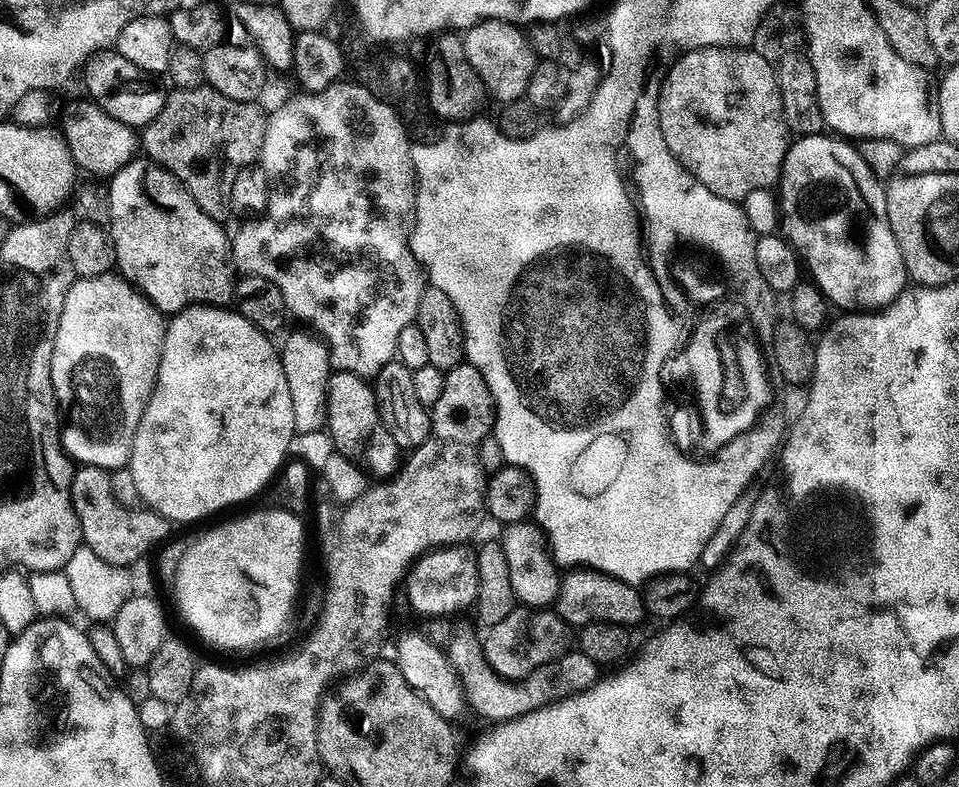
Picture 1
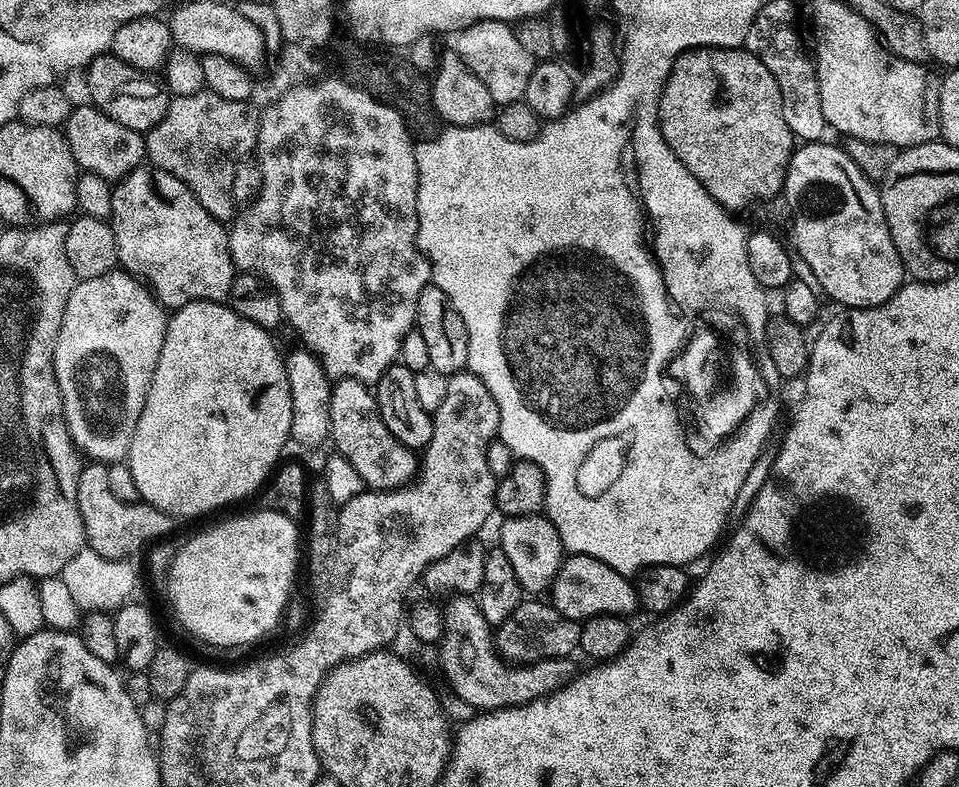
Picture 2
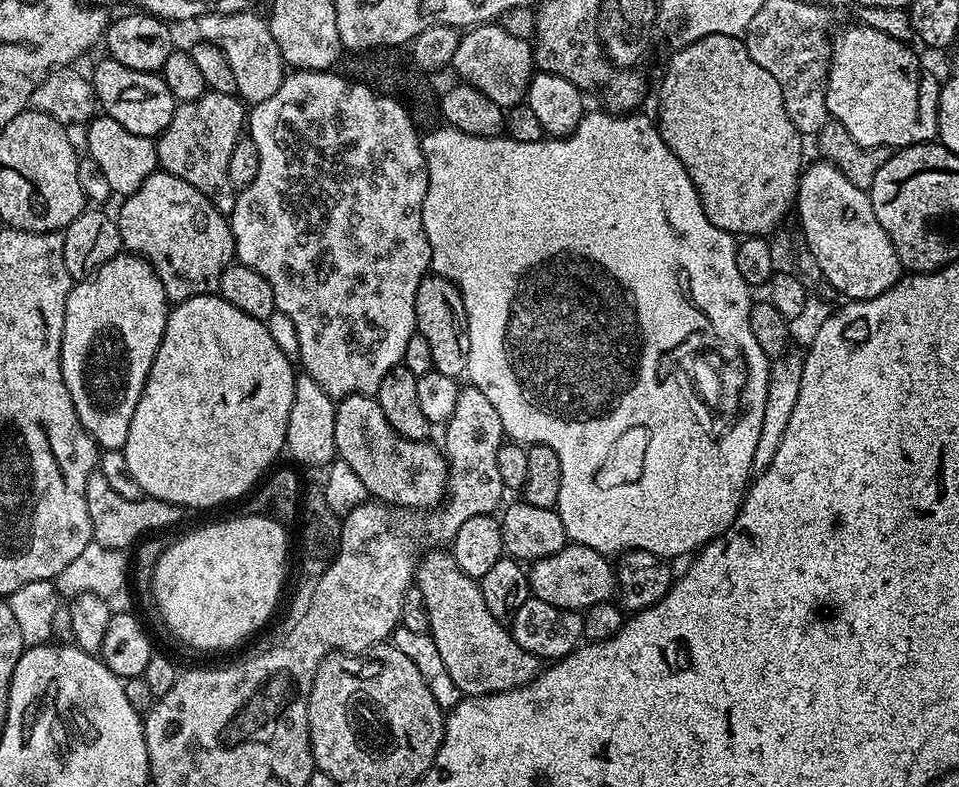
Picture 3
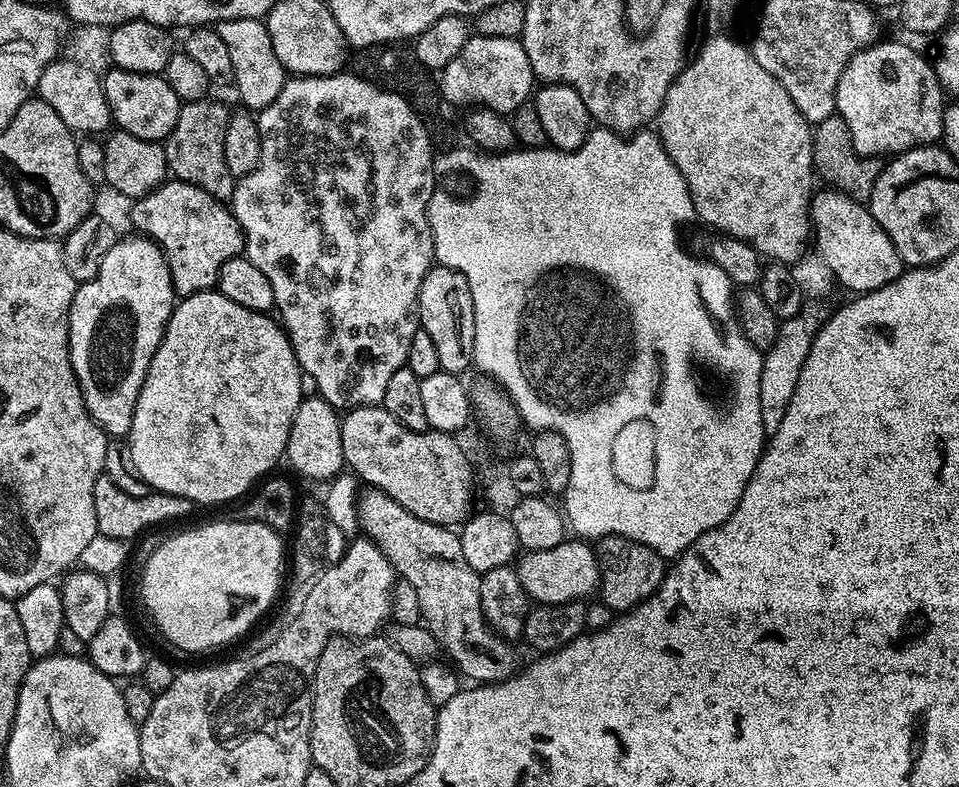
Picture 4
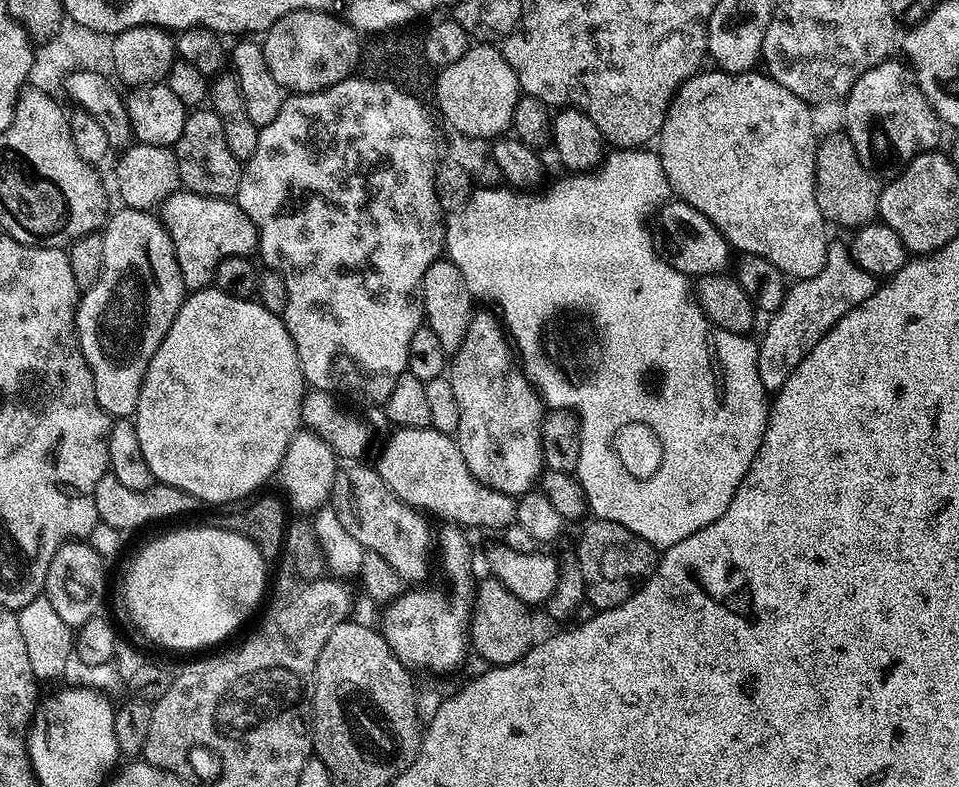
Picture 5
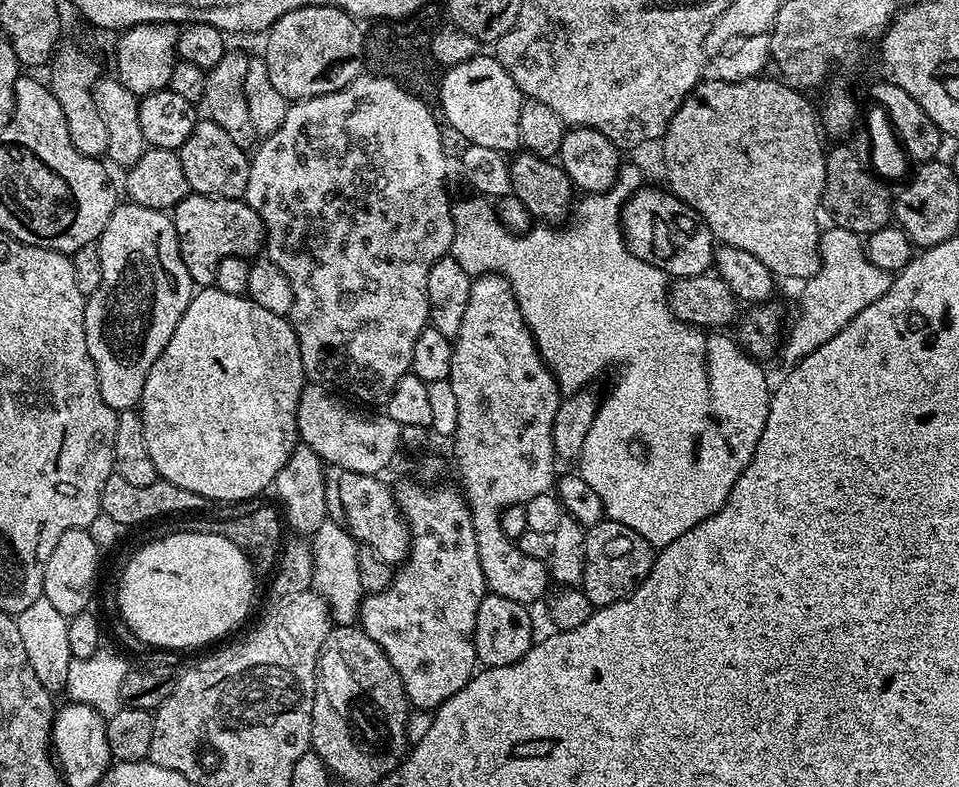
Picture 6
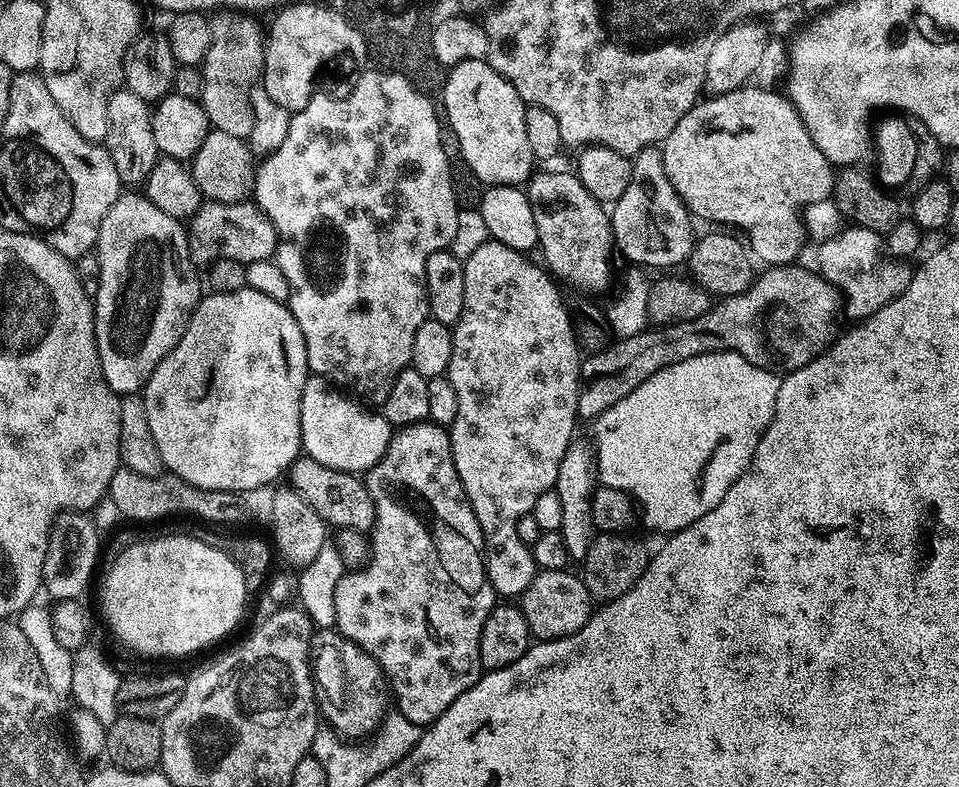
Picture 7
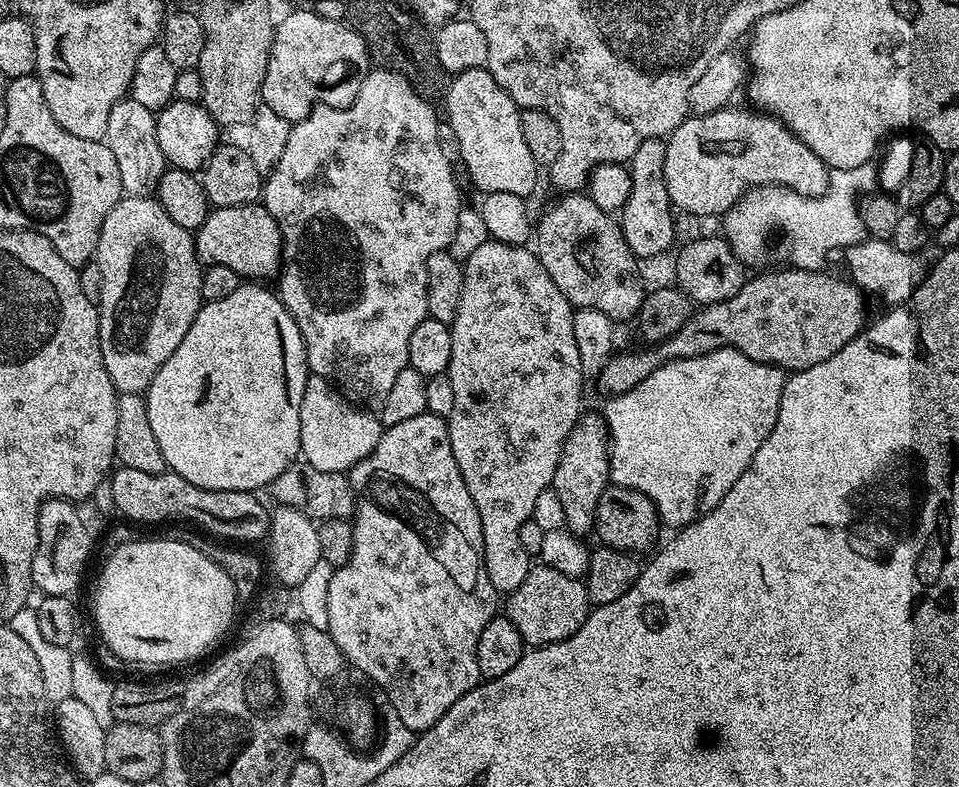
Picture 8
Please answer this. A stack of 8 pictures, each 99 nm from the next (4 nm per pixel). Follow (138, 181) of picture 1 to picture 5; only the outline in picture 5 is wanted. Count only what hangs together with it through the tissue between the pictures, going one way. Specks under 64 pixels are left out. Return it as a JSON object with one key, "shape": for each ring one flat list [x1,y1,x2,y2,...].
{"shape":[[181,190,164,200,158,215,174,242,178,270,182,274,185,289,188,290,209,287,215,281,216,267,222,258,251,257,260,247,260,235,256,232,254,222,250,222,235,199,219,200]]}

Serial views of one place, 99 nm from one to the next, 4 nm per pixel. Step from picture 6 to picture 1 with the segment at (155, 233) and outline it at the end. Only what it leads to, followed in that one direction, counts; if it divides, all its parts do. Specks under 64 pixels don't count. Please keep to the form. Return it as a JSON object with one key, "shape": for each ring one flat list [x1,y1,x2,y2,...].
{"shape":[[81,276,73,280,70,290,64,296,58,334,54,338,50,378,56,402,66,417,60,433,60,443,65,453,77,465,89,464,109,470,127,465,128,459,132,457,132,443,138,430,138,422,150,402,150,394,158,378,165,331,166,320,162,313,123,276]]}

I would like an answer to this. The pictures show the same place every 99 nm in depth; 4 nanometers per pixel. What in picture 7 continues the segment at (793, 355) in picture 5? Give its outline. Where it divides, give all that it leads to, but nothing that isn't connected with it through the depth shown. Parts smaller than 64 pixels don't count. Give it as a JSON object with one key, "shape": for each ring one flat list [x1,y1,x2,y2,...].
{"shape":[[849,225,829,239,821,241,817,247,817,271,839,292,843,315,845,312,852,322,859,322,874,315,879,308,898,298,898,294,904,293,910,284,913,274,910,264,885,256,882,252,880,254,880,236,872,230]]}

